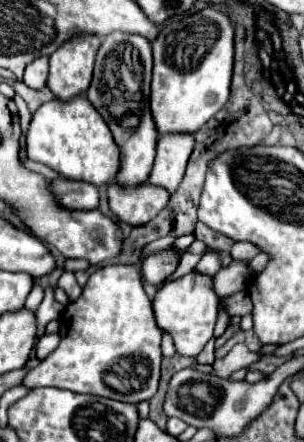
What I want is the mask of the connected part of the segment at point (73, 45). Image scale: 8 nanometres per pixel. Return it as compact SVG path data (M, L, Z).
M81 35L67 41L51 55L47 87L57 99L69 101L89 89L99 45L99 37Z

